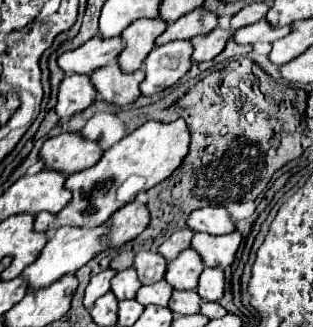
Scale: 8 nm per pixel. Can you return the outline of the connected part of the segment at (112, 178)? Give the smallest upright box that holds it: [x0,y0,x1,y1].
[34,118,190,232]

